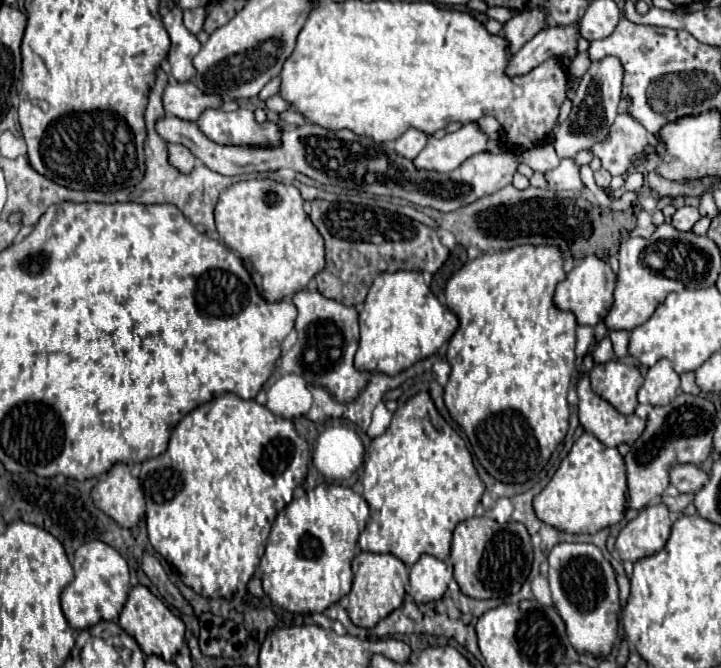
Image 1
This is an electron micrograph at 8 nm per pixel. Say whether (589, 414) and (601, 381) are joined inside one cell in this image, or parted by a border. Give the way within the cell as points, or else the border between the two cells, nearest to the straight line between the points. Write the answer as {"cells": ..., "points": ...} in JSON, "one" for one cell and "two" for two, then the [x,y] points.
{"cells":"two","points":[[589,374],[592,390],[600,398],[609,402],[620,414],[635,414]]}

